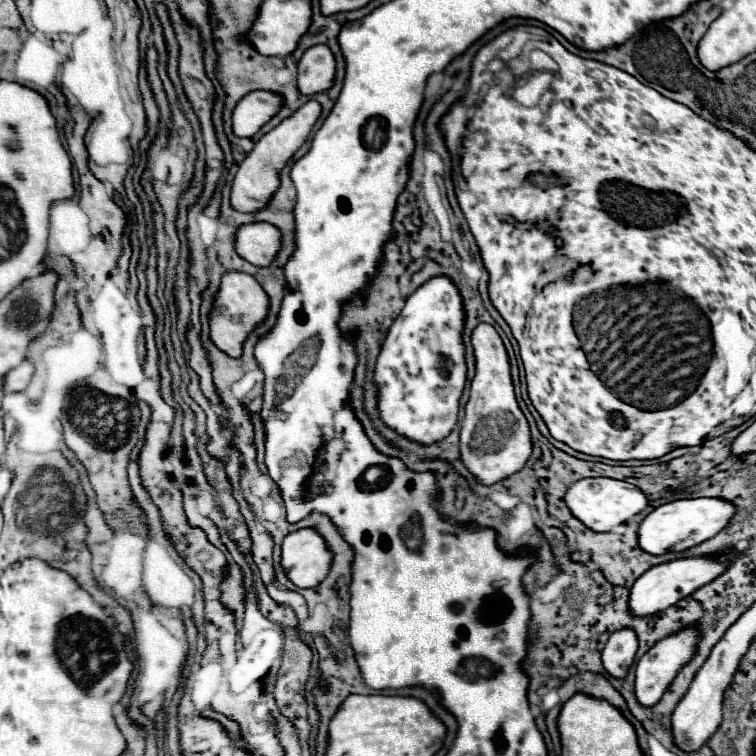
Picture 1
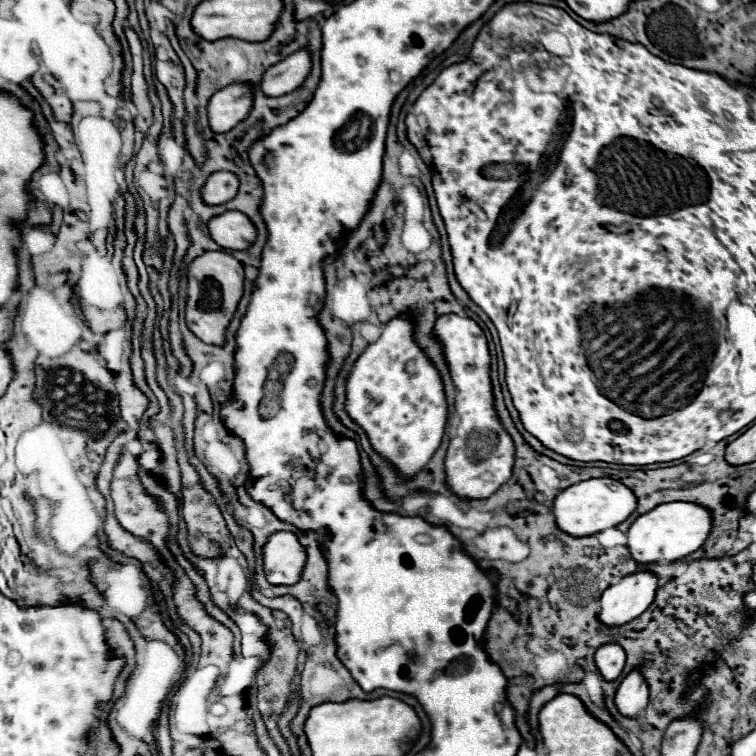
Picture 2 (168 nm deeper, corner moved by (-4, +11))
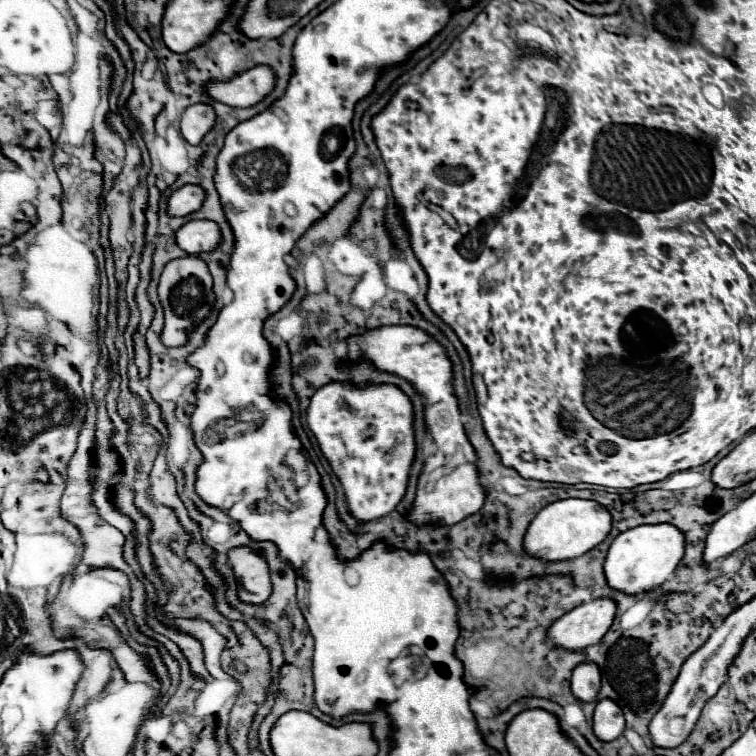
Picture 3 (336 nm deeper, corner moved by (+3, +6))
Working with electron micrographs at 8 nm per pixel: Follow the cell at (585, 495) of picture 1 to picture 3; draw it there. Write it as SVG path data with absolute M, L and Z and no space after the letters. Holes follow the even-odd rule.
M563 499L555 501L547 507L543 507L535 519L529 523L525 537L523 537L523 547L527 555L537 557L541 561L571 561L593 547L597 547L607 535L609 535L609 513L601 509L595 501L585 501L585 499Z

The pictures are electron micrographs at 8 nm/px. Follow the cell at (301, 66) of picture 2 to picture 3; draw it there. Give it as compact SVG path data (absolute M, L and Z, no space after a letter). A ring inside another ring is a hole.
M257 65L229 81L209 79L203 85L207 97L225 103L229 107L251 107L261 101L273 89L273 69Z

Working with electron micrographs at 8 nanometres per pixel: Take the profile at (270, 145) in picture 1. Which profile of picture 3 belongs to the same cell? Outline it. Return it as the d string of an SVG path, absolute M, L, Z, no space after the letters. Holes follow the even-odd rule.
M183 185L177 191L173 191L167 199L167 215L169 217L183 217L189 215L193 211L197 211L201 207L203 201L203 193L201 189L197 189L195 185Z

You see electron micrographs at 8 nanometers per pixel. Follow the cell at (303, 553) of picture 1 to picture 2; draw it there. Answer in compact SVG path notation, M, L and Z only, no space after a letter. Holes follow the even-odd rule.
M276 532L264 546L264 570L270 584L296 584L306 566L306 548L294 532Z

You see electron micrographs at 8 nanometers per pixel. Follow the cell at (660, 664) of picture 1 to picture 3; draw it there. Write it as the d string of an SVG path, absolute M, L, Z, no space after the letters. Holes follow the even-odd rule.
M599 701L593 711L593 733L601 741L617 739L625 729L625 721L621 717L621 707L613 705L613 701Z

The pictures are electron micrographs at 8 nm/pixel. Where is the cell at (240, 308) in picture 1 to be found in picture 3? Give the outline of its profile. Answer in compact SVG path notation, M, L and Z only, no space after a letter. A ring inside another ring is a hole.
M187 255L181 259L173 259L163 267L163 273L159 277L157 295L163 307L165 325L161 331L161 343L167 347L179 347L187 341L187 333L199 325L207 315L209 309L215 303L215 295L211 291L211 275L207 265L197 255Z

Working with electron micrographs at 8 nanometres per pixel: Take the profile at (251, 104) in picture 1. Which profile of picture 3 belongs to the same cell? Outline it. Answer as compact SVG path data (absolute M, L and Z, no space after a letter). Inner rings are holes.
M191 105L181 115L181 135L187 143L197 145L203 135L213 127L213 109L209 105Z

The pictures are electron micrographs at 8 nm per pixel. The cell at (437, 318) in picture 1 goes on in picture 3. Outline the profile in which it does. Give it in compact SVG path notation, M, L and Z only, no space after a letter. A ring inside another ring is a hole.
M329 383L321 387L307 407L307 427L313 433L321 455L331 465L333 475L339 479L345 491L347 511L361 523L385 517L391 513L397 503L403 499L409 469L415 455L413 441L413 407L411 401L393 385L367 385L363 389L355 389L343 383Z

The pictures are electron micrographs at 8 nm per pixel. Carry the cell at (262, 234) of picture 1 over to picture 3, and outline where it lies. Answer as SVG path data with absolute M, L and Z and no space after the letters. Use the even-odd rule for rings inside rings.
M187 221L175 233L175 243L187 255L197 255L203 251L213 251L221 239L217 225L213 221Z

